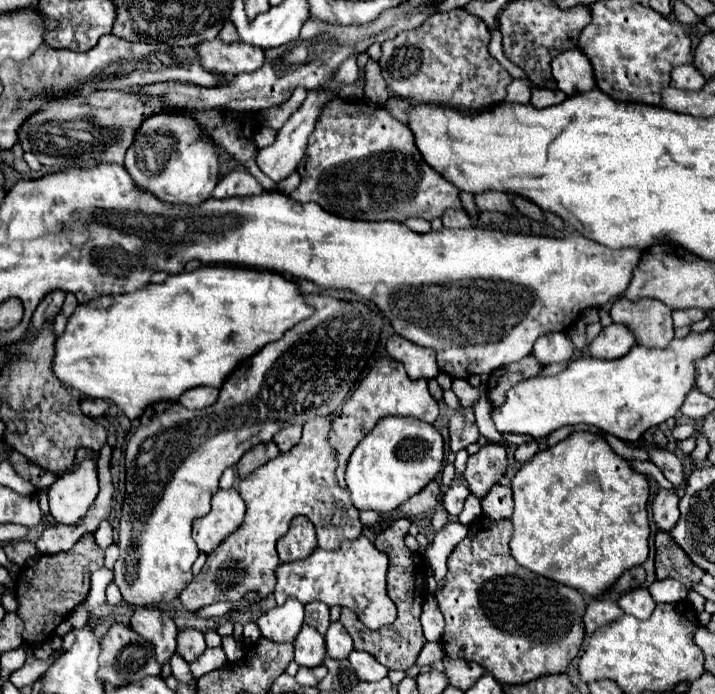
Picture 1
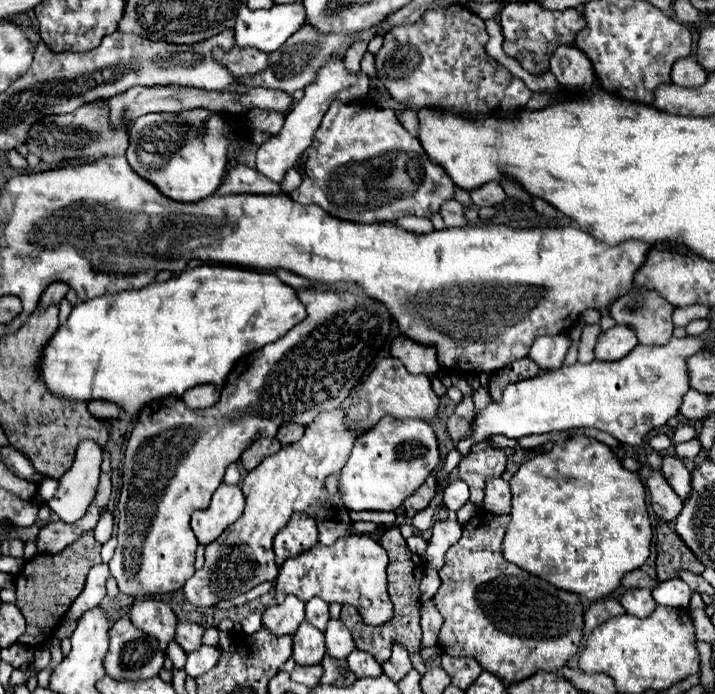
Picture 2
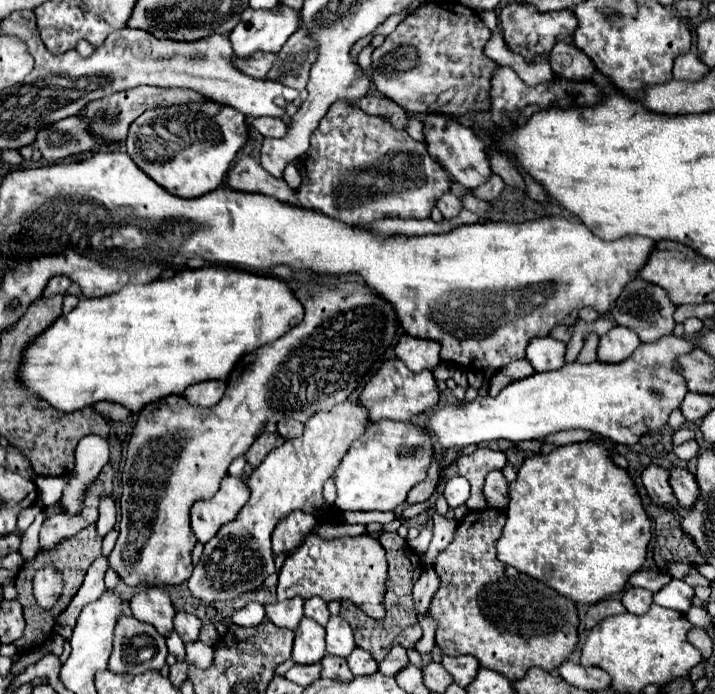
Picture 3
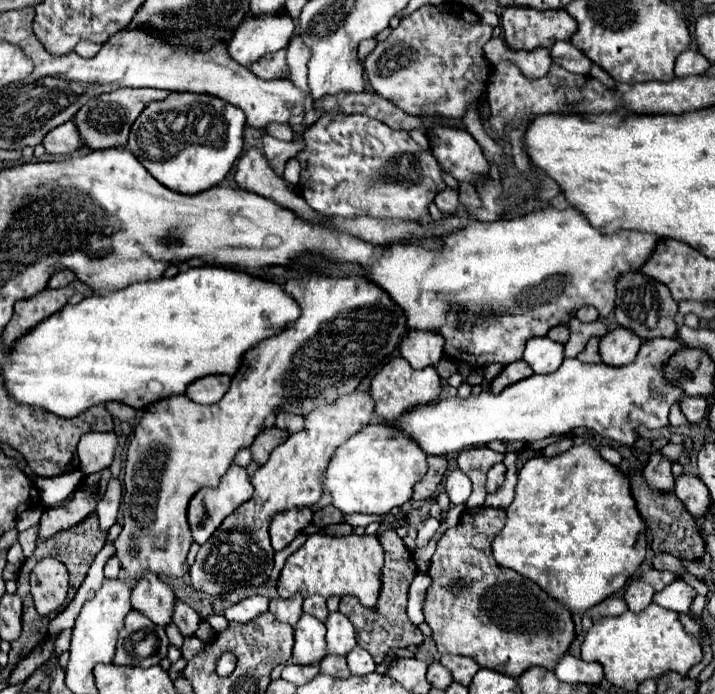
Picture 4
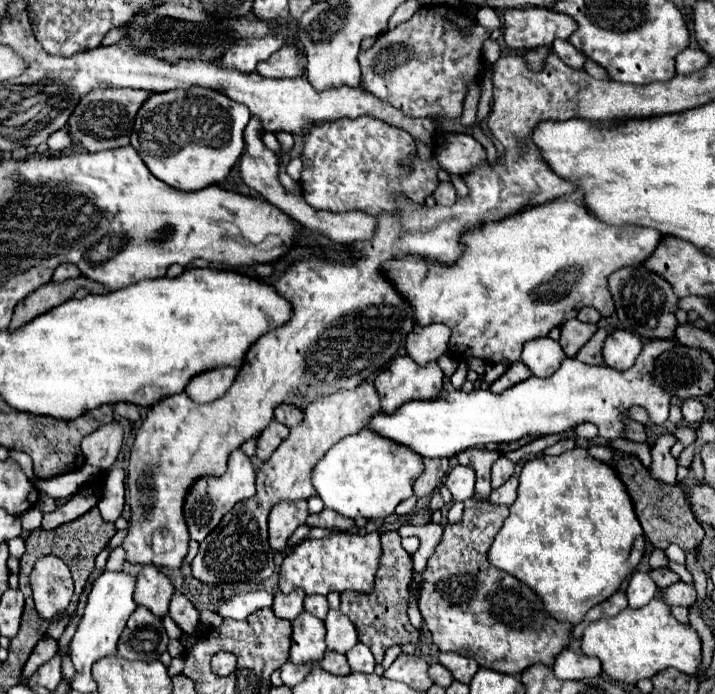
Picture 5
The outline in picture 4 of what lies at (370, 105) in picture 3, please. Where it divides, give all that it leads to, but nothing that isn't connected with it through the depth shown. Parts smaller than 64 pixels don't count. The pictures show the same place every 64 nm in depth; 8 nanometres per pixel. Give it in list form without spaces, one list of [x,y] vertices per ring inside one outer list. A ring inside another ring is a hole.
[[[342,92],[336,96],[324,96],[322,100],[314,102],[318,108],[322,108],[324,112],[330,110],[342,110],[346,114],[368,114],[370,118],[376,118],[384,124],[388,124],[394,130],[406,130],[410,132],[412,128],[422,126],[422,120],[418,116],[410,116],[404,110],[400,110],[396,104],[392,104],[390,100],[384,100],[378,94],[372,92],[362,92],[362,94],[350,94],[350,92]]]

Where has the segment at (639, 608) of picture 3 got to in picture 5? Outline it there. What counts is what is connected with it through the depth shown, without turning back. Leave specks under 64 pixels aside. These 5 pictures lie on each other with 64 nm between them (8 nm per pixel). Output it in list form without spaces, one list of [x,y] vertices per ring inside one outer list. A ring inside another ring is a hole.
[[[634,572],[628,588],[626,588],[626,596],[632,608],[642,608],[646,606],[652,598],[656,598],[658,590],[656,584],[652,584],[652,578],[646,572]]]

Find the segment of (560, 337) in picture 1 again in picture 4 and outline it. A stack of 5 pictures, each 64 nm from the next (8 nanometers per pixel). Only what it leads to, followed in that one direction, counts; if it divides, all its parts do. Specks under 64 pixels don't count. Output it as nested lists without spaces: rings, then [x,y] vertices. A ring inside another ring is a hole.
[[[532,338],[526,344],[524,360],[536,374],[550,374],[556,372],[564,360],[564,346],[560,342],[544,338]]]

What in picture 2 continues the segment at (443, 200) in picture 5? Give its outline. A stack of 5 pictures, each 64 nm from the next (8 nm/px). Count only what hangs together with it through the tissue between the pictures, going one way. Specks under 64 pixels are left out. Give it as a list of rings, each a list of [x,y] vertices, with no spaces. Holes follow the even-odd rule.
[[[450,200],[446,202],[442,208],[440,208],[440,216],[444,218],[444,224],[450,228],[450,226],[466,226],[468,220],[464,216],[464,206],[456,200]]]

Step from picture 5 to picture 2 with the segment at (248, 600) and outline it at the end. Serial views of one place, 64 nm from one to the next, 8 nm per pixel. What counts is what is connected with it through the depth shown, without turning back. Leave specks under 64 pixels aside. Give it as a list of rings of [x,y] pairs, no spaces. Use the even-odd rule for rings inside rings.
[[[256,610],[256,612],[250,612],[244,620],[242,620],[242,630],[244,630],[244,634],[248,634],[248,636],[252,636],[254,632],[258,632],[260,630],[260,618],[262,618],[262,614]]]

